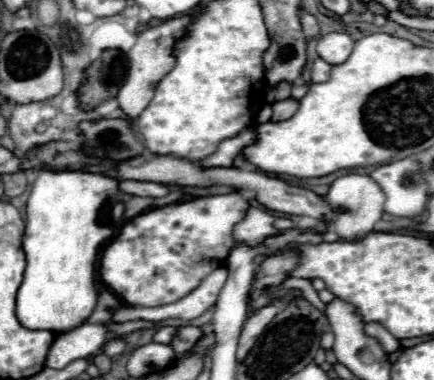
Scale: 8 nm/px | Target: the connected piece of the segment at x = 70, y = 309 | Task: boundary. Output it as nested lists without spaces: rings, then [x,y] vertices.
[[[39,170],[27,202],[27,228],[23,236],[23,250],[27,256],[27,266],[23,272],[23,282],[17,290],[17,320],[27,330],[49,330],[55,334],[67,334],[93,314],[97,306],[95,290],[95,266],[97,254],[103,244],[113,236],[117,224],[123,220],[123,204],[119,200],[119,180],[89,174],[89,172],[53,172]]]

